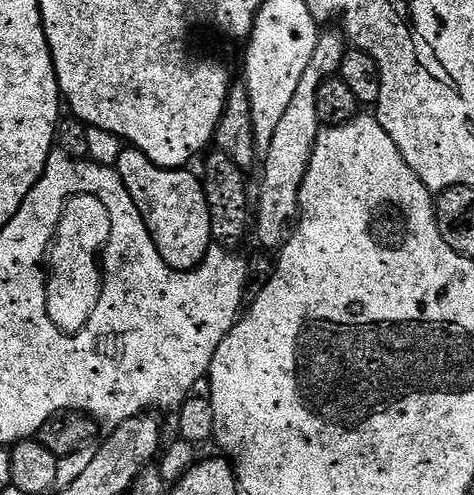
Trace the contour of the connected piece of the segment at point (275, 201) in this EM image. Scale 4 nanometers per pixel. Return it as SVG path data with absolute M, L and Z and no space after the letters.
M321 31L314 58L310 58L310 66L306 66L306 71L302 73L290 107L286 114L282 114L282 122L278 122L278 130L274 130L274 138L266 149L264 177L260 180L260 197L257 200L255 197L254 200L254 236L256 232L257 238L260 239L259 247L264 250L283 248L288 237L292 235L300 214L302 182L310 166L314 142L322 127L318 118L318 90L322 90L325 80L333 79L339 73L346 51L346 37L343 31L335 31Z

